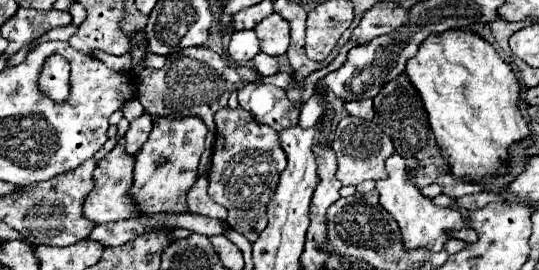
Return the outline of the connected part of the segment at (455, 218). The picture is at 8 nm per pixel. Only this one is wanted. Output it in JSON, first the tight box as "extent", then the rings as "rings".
{"extent":[376,152,466,252],"rings":[[[394,152],[386,160],[388,178],[376,182],[376,192],[380,194],[380,204],[384,206],[384,210],[390,212],[394,216],[394,220],[398,222],[406,246],[412,246],[412,248],[426,246],[426,248],[438,252],[450,240],[446,230],[462,230],[466,220],[458,210],[436,206],[428,196],[424,196],[420,192],[420,188],[414,184],[416,168],[418,168],[416,158],[402,158],[398,152]]]}

